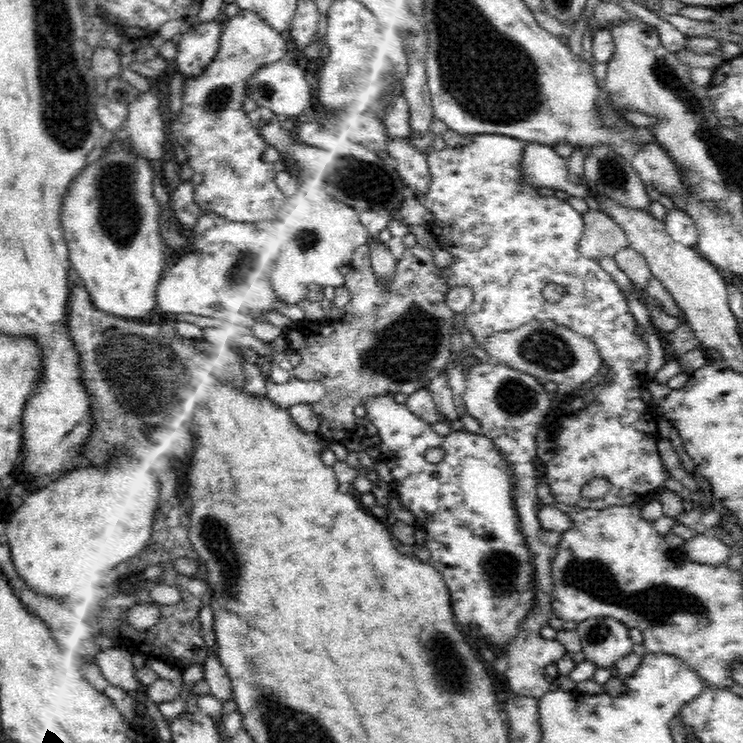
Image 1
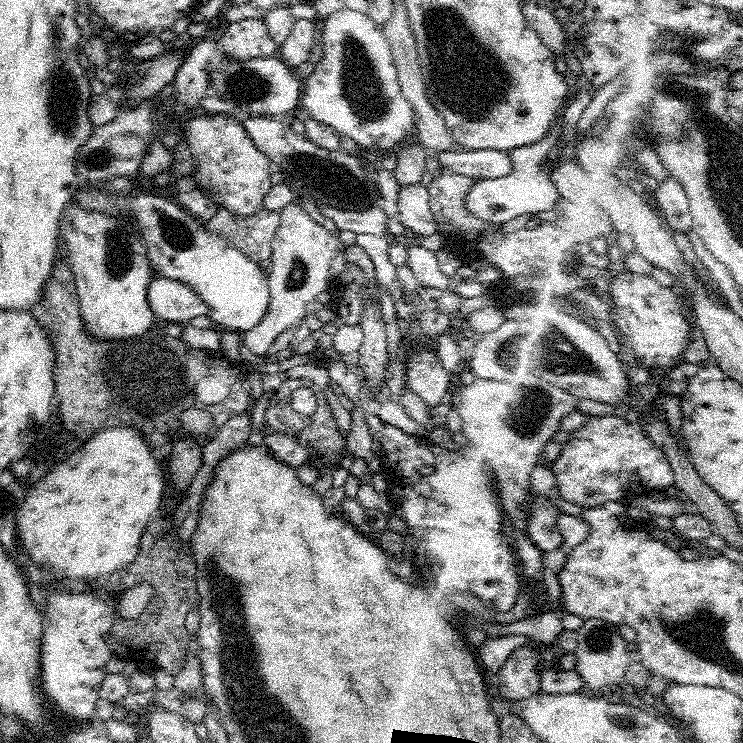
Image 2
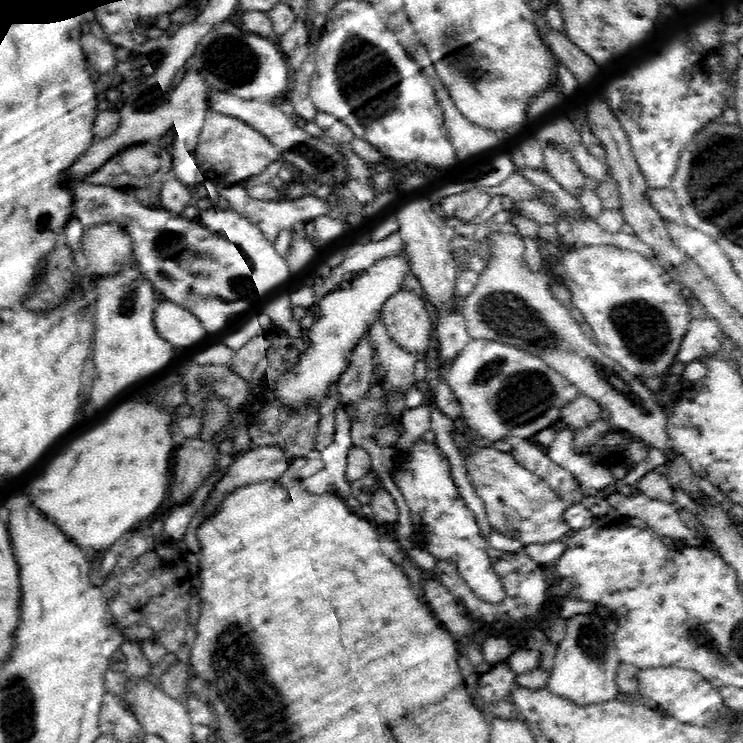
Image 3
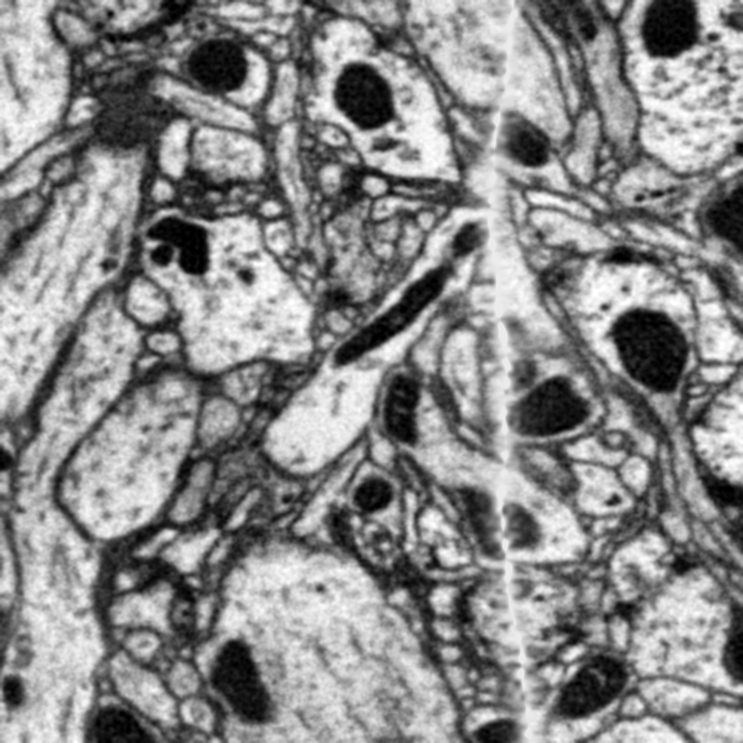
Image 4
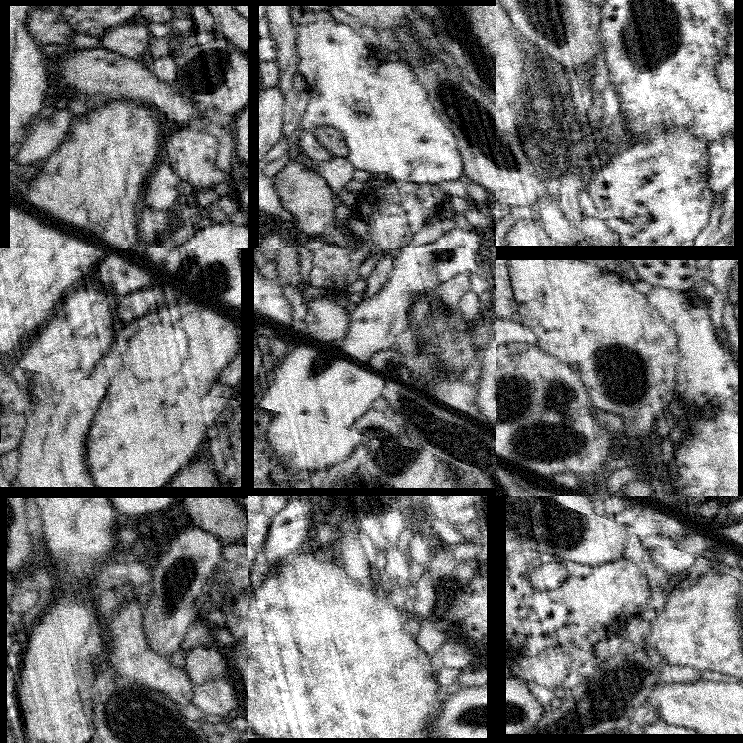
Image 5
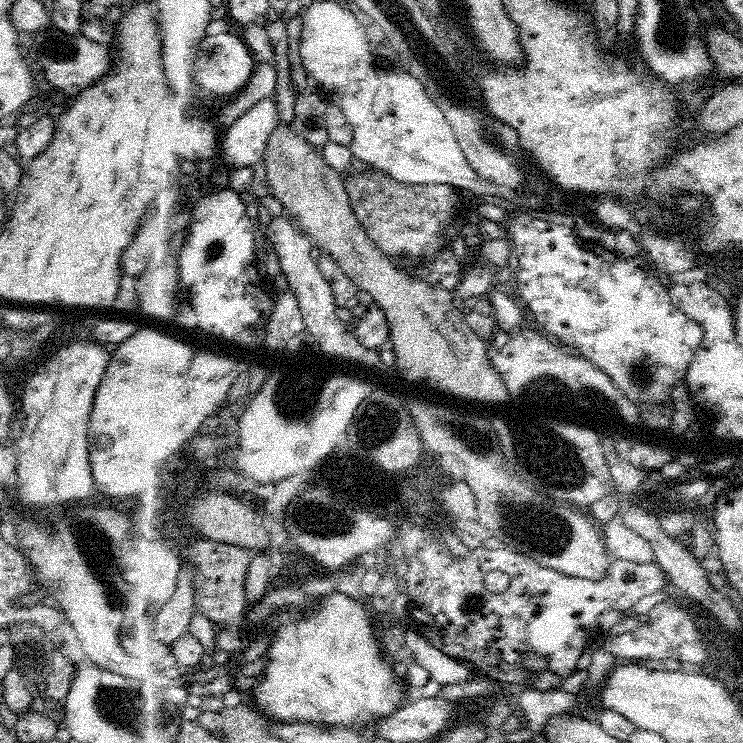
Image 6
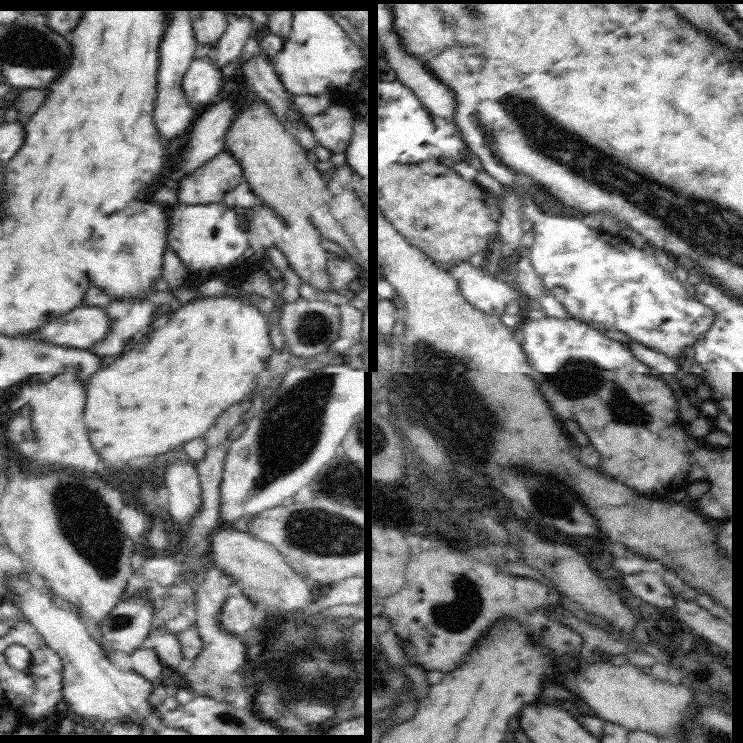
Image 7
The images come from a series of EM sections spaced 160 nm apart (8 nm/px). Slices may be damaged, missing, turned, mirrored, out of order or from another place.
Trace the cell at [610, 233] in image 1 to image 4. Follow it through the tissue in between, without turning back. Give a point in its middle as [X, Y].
[581, 164]

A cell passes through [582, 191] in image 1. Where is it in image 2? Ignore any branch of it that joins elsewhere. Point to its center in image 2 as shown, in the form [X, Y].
[528, 190]

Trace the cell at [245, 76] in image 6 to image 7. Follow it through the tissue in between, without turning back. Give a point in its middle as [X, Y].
[203, 82]

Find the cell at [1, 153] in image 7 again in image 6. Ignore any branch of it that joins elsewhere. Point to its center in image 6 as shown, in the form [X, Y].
[33, 140]

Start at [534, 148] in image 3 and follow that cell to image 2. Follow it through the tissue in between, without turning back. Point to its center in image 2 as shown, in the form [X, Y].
[486, 164]

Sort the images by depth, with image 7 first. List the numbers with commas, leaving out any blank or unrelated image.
7, 6, 5, 4, 3, 2, 1

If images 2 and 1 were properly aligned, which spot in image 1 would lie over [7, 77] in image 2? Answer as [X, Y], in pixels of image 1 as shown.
[7, 75]

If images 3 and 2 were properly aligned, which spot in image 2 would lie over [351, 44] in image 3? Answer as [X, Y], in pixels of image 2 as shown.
[347, 58]

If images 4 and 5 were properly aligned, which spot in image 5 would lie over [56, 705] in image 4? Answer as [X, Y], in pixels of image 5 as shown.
[76, 697]

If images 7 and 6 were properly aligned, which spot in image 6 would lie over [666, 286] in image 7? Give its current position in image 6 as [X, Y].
[647, 302]

